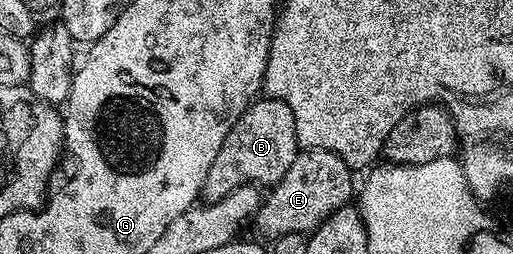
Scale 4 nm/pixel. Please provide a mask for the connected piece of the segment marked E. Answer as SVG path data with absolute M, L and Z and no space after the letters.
M302 150L295 157L291 169L287 169L287 173L283 173L283 177L273 184L271 190L264 196L261 206L257 209L255 224L257 223L258 229L263 234L269 235L268 237L286 235L287 233L312 233L320 223L327 221L327 217L331 217L331 213L335 213L339 208L346 206L352 200L349 199L352 195L354 198L353 175L354 172L341 160L341 156L333 151Z

